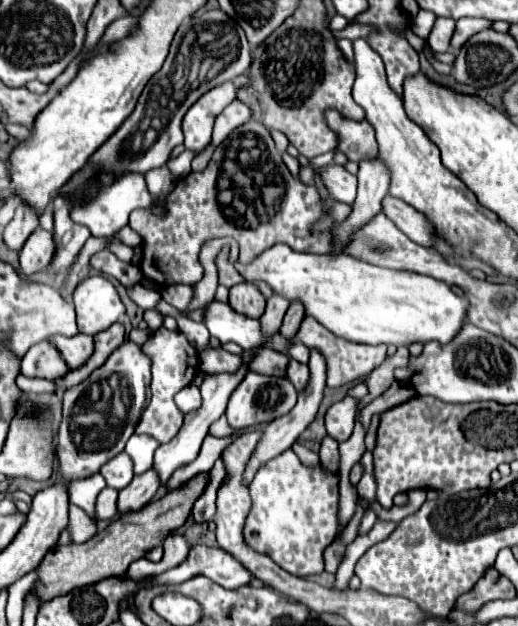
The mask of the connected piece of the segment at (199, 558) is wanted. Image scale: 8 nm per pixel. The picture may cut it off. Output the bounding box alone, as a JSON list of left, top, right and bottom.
[152,545,254,589]

